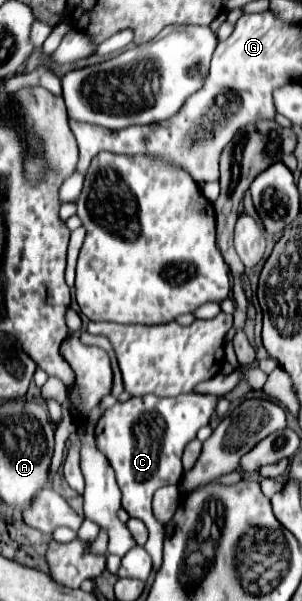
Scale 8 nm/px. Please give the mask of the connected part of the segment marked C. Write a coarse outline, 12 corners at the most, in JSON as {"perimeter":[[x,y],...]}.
{"perimeter":[[143,395],[95,427],[123,509],[149,529],[151,499],[183,477],[181,453],[209,425],[217,395]]}

